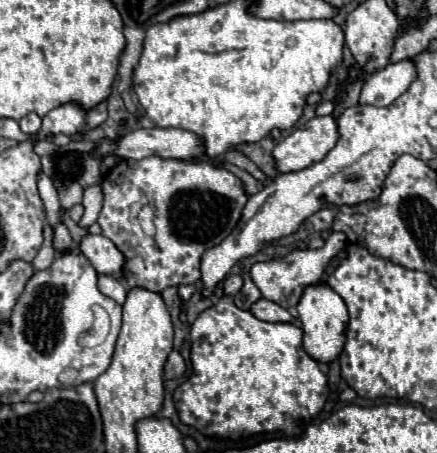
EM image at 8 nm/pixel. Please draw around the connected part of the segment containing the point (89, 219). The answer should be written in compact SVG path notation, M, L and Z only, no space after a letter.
M91 186L85 190L83 194L83 202L85 206L85 214L83 218L79 220L79 226L83 228L89 228L93 222L97 222L99 218L99 212L101 212L101 206L103 206L103 192L101 192L101 186Z

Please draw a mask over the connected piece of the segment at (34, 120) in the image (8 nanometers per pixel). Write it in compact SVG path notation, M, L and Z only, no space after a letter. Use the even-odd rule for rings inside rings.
M31 112L19 120L19 126L25 134L37 134L41 128L41 118L35 112Z

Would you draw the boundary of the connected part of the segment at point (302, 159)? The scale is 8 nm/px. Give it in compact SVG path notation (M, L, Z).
M315 116L305 126L291 130L283 140L277 142L273 150L273 158L277 162L277 170L297 172L319 160L335 146L339 134L335 132L333 116Z

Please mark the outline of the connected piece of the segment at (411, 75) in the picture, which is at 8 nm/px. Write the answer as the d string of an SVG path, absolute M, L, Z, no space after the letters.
M401 60L399 64L389 64L373 72L365 80L359 104L389 106L411 86L413 80L415 80L415 66L409 60Z

